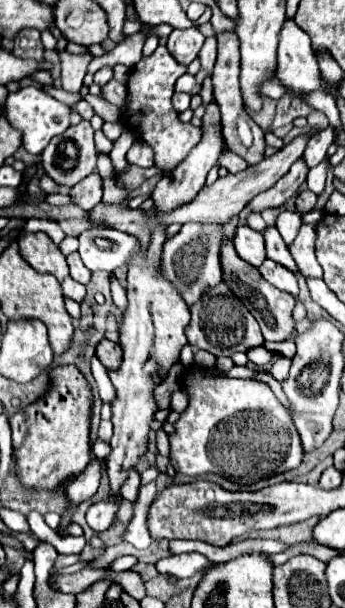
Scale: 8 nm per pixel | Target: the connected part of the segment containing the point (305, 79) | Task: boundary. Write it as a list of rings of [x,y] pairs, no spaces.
[[[287,17],[279,31],[277,77],[295,93],[309,93],[319,89],[321,73],[313,55],[311,39],[293,17]]]

